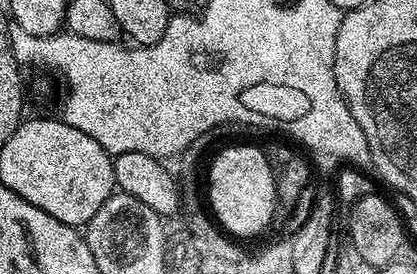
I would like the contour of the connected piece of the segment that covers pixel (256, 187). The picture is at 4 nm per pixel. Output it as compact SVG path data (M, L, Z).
M228 145L208 165L208 201L212 204L213 213L211 216L218 222L219 228L233 238L252 237L271 223L272 216L278 213L276 191L277 174L272 171L267 155L256 145Z

